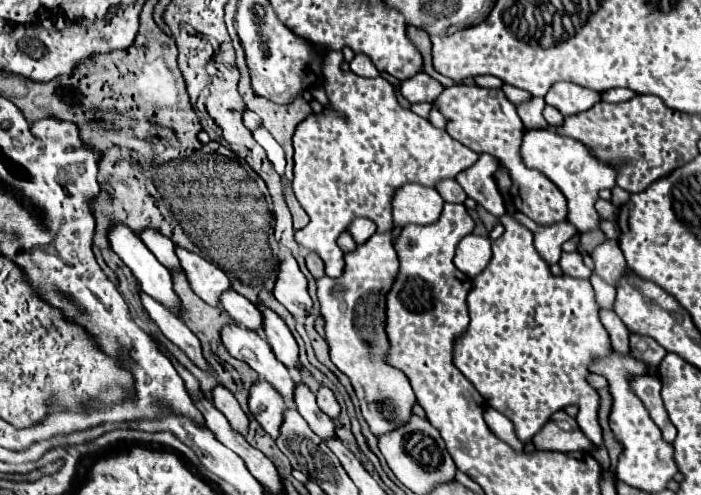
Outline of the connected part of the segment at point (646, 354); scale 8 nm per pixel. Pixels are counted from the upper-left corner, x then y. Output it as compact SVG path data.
M630 334L630 354L634 354L636 360L644 362L648 368L654 370L666 356L666 350L652 338L646 338L640 334Z

